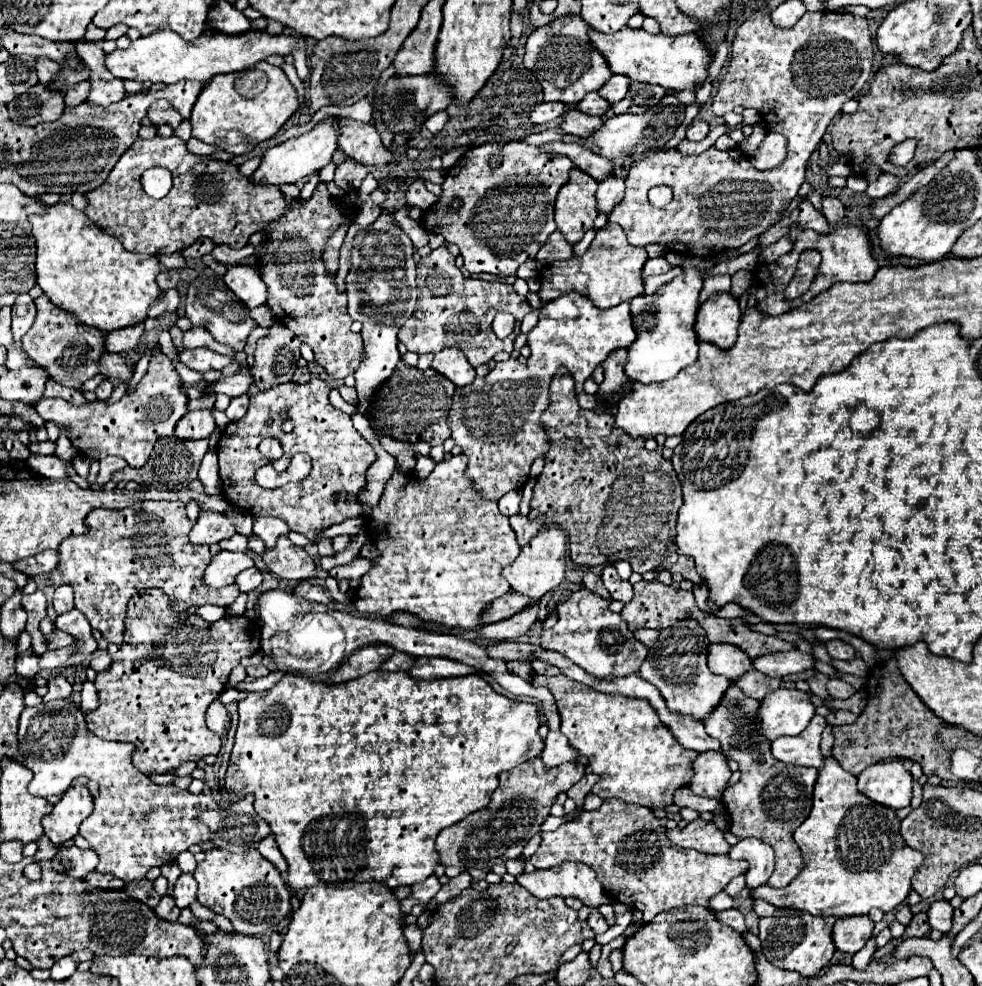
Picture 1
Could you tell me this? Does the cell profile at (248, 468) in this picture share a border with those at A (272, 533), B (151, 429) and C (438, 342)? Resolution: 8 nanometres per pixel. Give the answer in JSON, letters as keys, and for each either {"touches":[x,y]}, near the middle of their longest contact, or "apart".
{"A":{"touches":[275,517]},"B":"apart","C":"apart"}

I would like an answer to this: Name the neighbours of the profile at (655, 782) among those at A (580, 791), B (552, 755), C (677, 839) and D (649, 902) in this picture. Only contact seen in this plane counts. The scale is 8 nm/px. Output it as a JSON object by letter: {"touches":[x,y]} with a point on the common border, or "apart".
{"A":{"touches":[598,781]},"B":{"touches":[568,742]},"C":"apart","D":{"touches":[629,803]}}

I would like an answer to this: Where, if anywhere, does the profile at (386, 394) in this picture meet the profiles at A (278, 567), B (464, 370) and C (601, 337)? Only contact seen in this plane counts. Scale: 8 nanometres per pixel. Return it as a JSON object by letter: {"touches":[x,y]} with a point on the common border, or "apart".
{"A":"apart","B":{"touches":[447,378]},"C":{"touches":[448,412]}}

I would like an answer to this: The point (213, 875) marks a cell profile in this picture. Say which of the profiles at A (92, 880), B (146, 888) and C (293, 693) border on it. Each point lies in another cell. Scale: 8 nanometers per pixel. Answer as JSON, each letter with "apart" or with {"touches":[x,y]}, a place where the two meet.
{"A":"apart","B":"apart","C":{"touches":[287,884]}}

